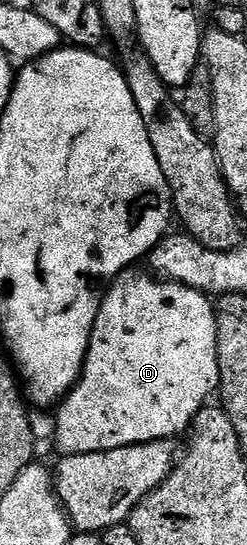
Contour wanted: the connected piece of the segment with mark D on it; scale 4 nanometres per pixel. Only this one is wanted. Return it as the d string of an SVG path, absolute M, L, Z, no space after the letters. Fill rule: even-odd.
M127 272L122 276L114 279L110 283L111 291L106 295L102 295L99 311L95 317L95 323L91 329L91 343L87 349L87 358L83 362L83 373L79 375L79 381L71 387L70 394L62 399L61 405L58 407L59 419L55 422L55 442L60 446L64 455L71 454L96 454L97 452L105 452L113 448L125 448L126 446L136 446L142 442L156 442L162 438L168 440L174 439L174 434L179 434L183 429L186 431L192 425L199 410L204 408L208 403L208 399L203 397L203 392L198 391L194 378L194 365L191 359L184 355L185 350L181 349L182 337L184 332L179 330L181 326L181 317L183 311L173 303L172 297L167 290L167 282L160 280L158 277L146 274L131 274L135 272Z

